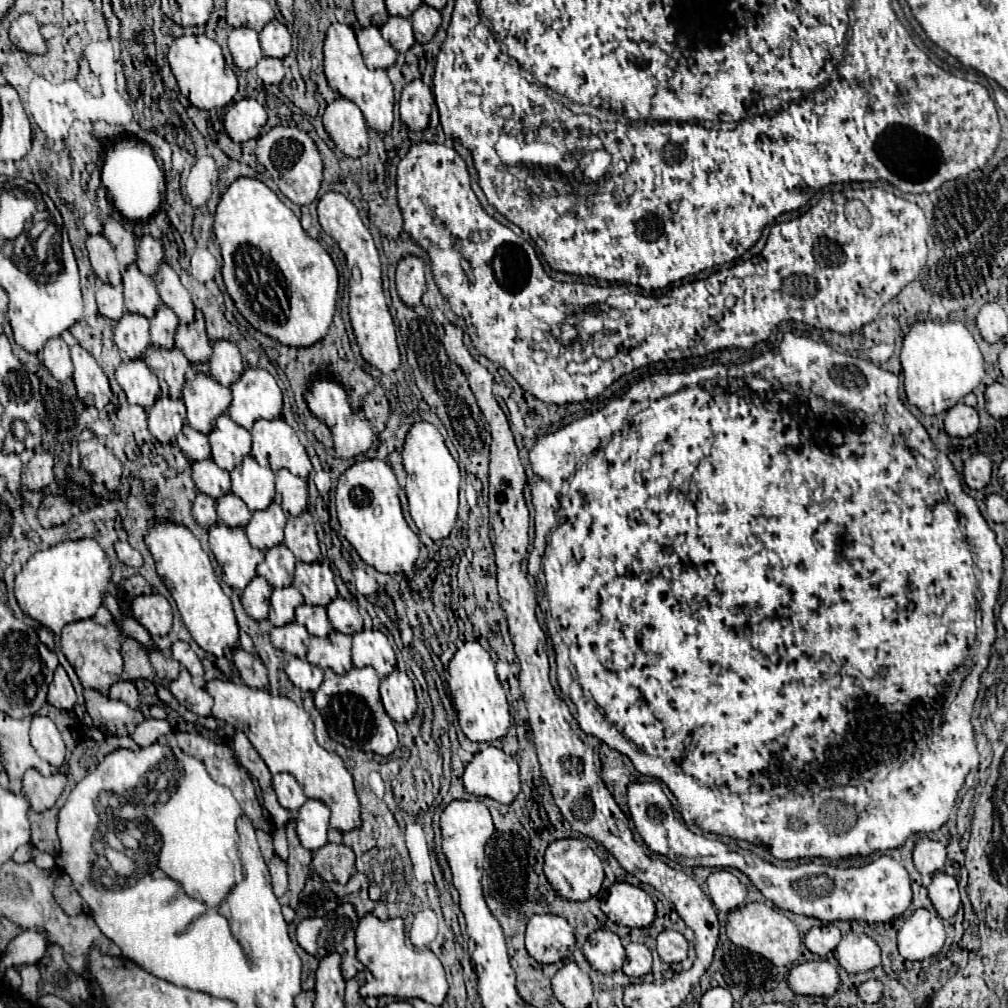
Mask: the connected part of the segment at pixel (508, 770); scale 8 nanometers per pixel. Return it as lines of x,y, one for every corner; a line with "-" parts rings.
487,747
479,751
471,763
467,763
463,785
471,795
511,803
519,793
519,765
501,749

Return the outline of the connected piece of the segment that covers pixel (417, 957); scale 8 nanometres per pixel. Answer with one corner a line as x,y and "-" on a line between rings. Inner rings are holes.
367,913
357,927
357,959
367,967
373,978
361,986
359,993
363,998
390,995
397,999
423,999
431,1005
441,1005
447,995
447,979
441,961
435,953
417,953
405,943
403,919
381,921
373,913

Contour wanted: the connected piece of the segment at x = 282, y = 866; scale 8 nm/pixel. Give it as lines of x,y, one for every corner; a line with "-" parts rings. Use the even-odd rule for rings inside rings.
273,857
273,861
269,861
269,871
273,881
273,893
275,897
281,897
287,889
287,863
279,857

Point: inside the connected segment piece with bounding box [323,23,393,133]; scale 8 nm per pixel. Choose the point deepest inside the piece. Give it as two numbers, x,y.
370,89

